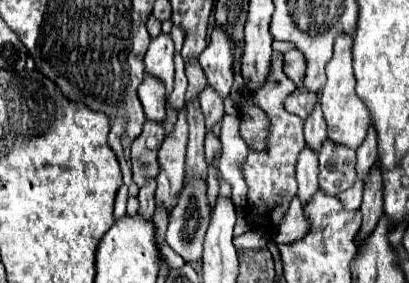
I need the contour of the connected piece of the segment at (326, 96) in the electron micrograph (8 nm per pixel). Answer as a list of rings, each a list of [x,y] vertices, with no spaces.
[[[345,33],[335,37],[335,53],[333,53],[331,61],[327,63],[327,83],[321,89],[321,107],[323,107],[325,119],[327,119],[329,139],[335,139],[335,143],[343,143],[347,147],[357,149],[363,143],[367,129],[371,125],[371,113],[355,93],[355,75],[353,75],[353,67],[351,67],[351,63],[353,63],[351,43],[353,43],[353,37],[345,35]]]

